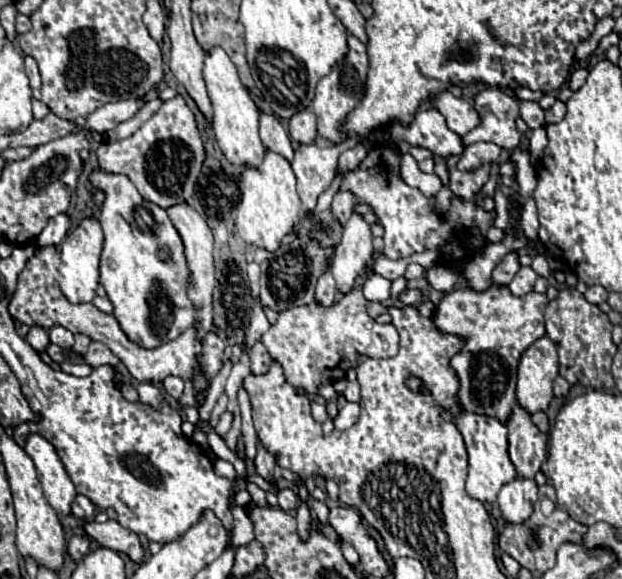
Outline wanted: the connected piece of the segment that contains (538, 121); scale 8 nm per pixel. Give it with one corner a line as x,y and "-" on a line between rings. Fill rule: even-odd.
521,101
521,119
531,129
537,129
545,125
545,111
535,101

